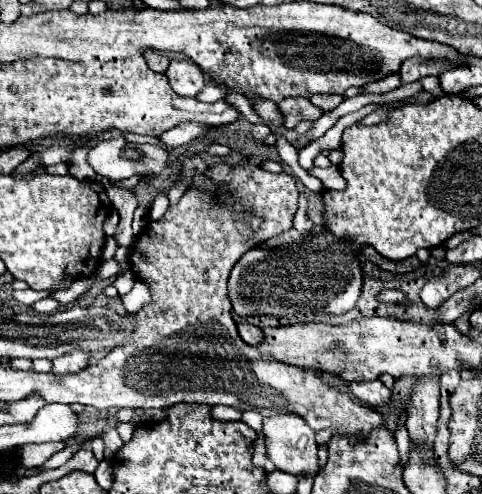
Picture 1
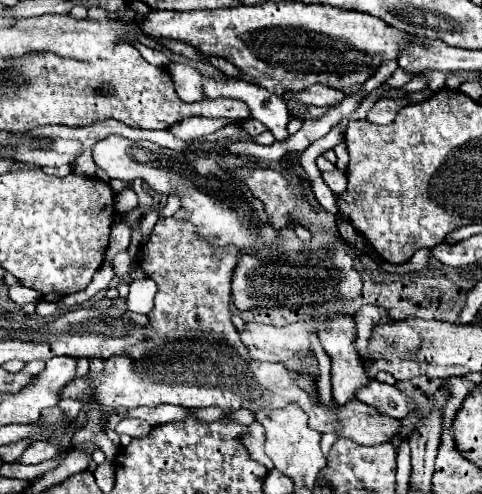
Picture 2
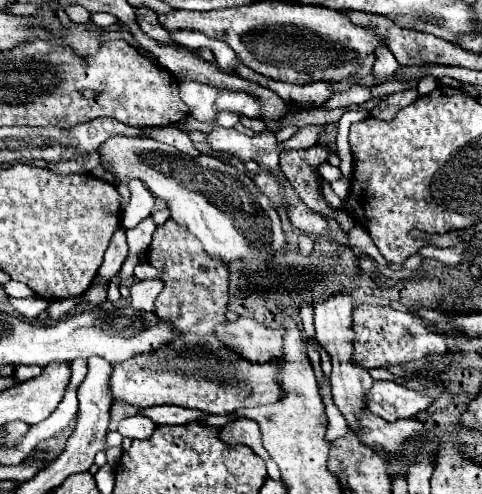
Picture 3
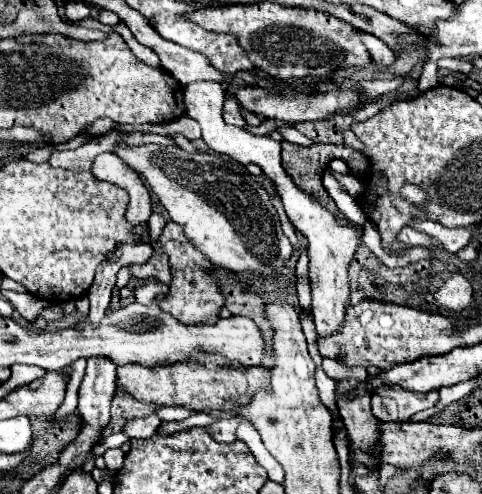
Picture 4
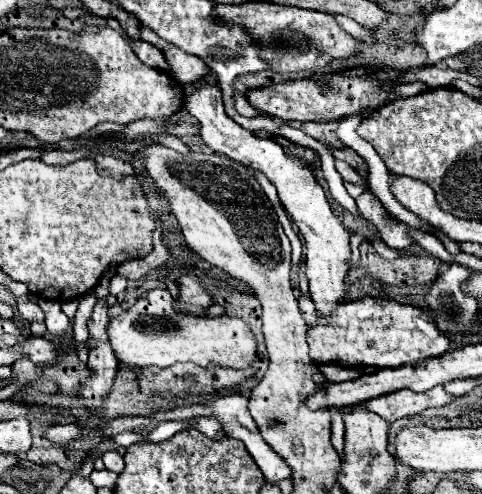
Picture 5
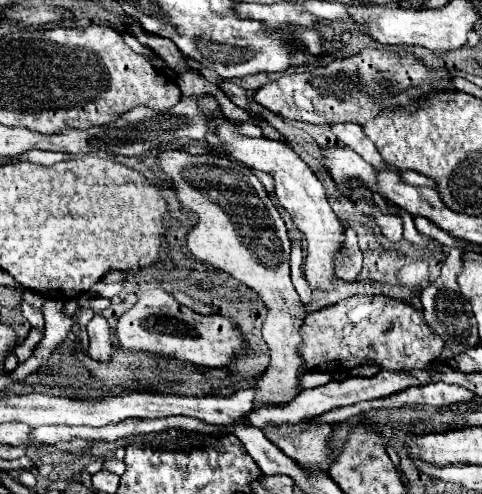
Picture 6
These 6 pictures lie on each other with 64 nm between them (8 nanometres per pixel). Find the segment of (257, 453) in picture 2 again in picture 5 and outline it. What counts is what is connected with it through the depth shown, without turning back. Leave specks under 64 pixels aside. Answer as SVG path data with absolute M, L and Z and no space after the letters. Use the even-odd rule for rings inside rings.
M198 416L193 418L189 428L197 429L213 440L220 440L227 437L220 423L211 417Z

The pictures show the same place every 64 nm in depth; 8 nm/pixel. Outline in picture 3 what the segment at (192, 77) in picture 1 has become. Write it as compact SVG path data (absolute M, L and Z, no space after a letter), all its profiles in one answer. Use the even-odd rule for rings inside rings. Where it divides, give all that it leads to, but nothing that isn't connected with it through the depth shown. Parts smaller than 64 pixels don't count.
M178 80L180 82L180 98L190 108L190 116L198 122L214 122L218 118L218 110L214 100L220 90L210 84L194 82L194 80Z

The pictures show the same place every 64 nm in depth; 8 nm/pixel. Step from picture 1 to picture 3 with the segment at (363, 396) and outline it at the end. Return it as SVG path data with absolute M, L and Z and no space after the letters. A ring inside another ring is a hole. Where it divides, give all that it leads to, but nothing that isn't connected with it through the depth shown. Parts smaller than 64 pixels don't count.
M374 382L372 392L368 392L368 410L390 422L412 418L432 402L426 392L410 390L398 382Z

